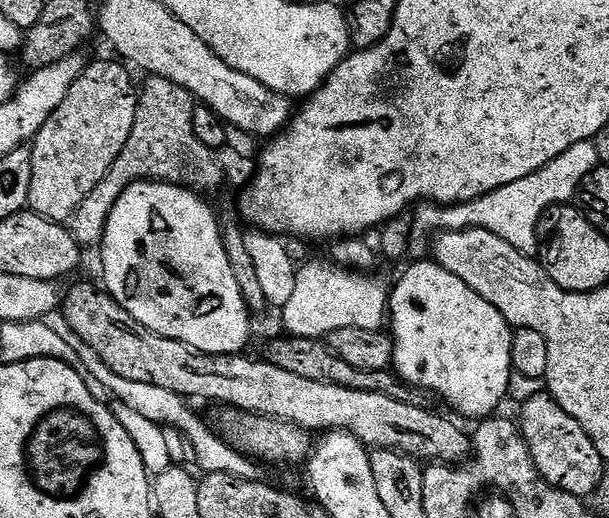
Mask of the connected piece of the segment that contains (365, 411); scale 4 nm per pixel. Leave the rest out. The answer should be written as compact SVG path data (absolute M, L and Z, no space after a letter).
M77 284L70 290L69 296L67 292L63 300L65 320L69 323L68 331L74 337L77 335L91 351L97 352L96 359L115 374L119 374L121 378L163 386L163 390L171 390L171 394L179 394L193 402L218 400L221 404L230 404L230 409L238 412L269 416L272 420L288 420L303 430L309 428L344 430L370 450L390 448L392 452L404 452L418 462L444 462L456 465L470 455L470 433L468 431L465 433L456 424L458 423L456 419L448 420L437 412L428 412L421 404L399 402L382 392L347 390L347 386L311 382L311 378L303 378L299 374L290 374L288 370L279 370L279 366L271 366L264 358L252 360L249 354L220 356L200 352L178 340L163 338L155 334L155 330L147 330L147 326L135 322L135 318L131 318L131 314L127 314L127 310L123 310L123 306L119 306L119 302L115 302L108 292L98 285L97 288L93 284Z

